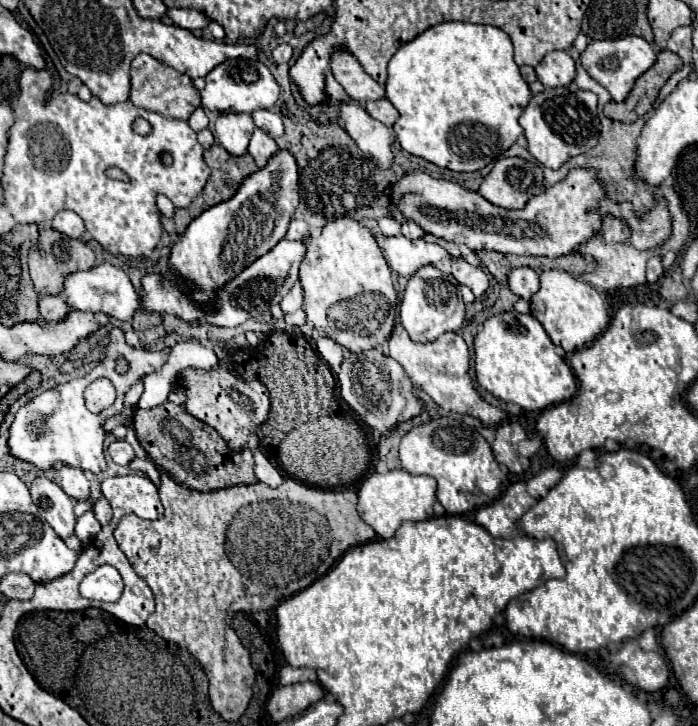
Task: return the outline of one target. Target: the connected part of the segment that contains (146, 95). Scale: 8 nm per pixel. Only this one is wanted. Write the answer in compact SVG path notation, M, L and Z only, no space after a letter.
M138 54L132 60L130 82L132 82L132 88L130 88L132 104L146 108L146 110L152 110L152 112L158 112L166 118L188 120L190 114L200 106L200 92L194 88L192 78L182 74L182 72L176 72L174 68L154 60L148 54Z

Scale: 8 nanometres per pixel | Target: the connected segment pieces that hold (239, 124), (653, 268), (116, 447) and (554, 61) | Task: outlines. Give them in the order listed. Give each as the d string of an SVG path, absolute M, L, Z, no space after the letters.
M228 112L216 118L214 132L220 146L224 146L234 156L242 156L244 152L248 152L248 140L254 132L254 122L250 114Z
M652 256L652 258L648 260L648 270L646 270L646 278L648 278L648 282L656 282L662 274L664 274L662 258L660 258L660 256Z
M114 440L110 446L108 446L108 454L112 456L112 460L120 466L126 466L132 458L134 458L134 452L132 452L132 446L126 442L126 440Z
M558 50L548 52L534 70L538 80L550 88L568 86L576 76L574 60L566 52L558 52Z

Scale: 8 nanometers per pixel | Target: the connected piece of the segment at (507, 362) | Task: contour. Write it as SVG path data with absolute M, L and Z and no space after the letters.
M500 312L490 316L474 338L474 356L476 382L480 388L528 412L540 412L548 406L566 402L578 390L570 366L556 352L542 324L532 314Z

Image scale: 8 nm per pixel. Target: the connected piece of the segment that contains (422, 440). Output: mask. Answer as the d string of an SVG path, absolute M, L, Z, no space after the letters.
M448 416L412 428L400 442L400 462L410 474L428 474L438 482L436 498L448 514L468 514L496 500L508 488L508 474L500 470L482 434Z

